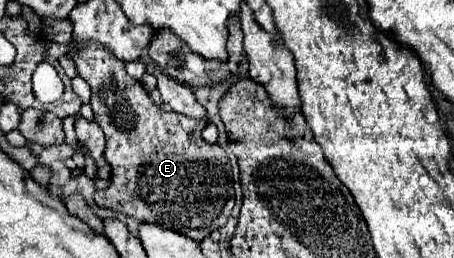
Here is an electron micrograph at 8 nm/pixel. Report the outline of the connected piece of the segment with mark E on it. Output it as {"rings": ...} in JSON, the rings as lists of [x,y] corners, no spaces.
{"rings":[[[42,18],[44,34],[56,44],[72,46],[70,54],[76,62],[78,76],[82,76],[92,88],[92,110],[96,114],[98,126],[106,134],[106,152],[104,158],[112,168],[112,184],[106,190],[94,194],[96,204],[112,208],[134,216],[140,222],[154,222],[174,232],[180,232],[196,242],[206,238],[212,230],[218,230],[226,224],[232,206],[234,206],[234,188],[232,188],[232,166],[220,144],[208,144],[202,138],[202,128],[206,120],[194,120],[178,112],[166,112],[160,106],[152,104],[144,86],[126,74],[124,62],[120,62],[112,52],[104,50],[98,44],[76,44],[72,40],[70,20]]]}

